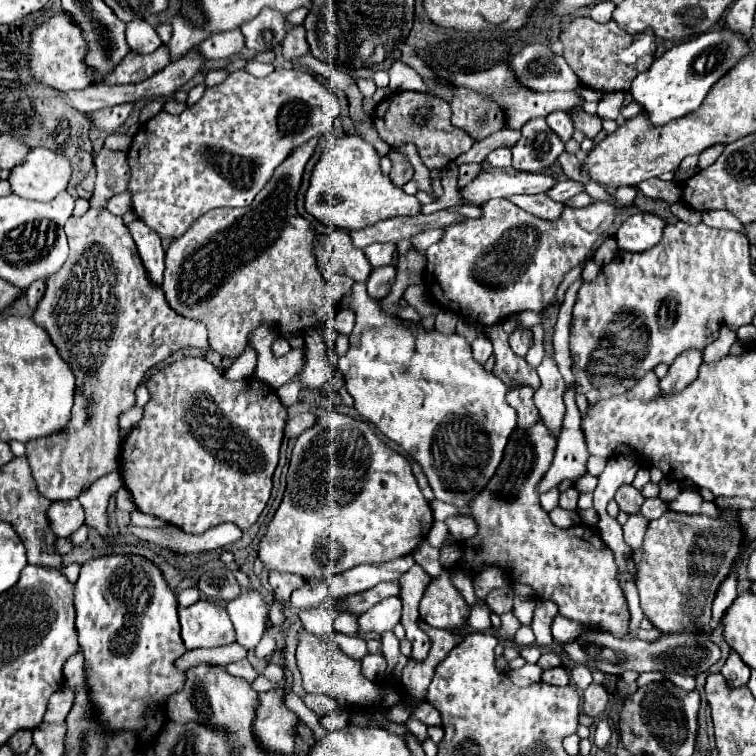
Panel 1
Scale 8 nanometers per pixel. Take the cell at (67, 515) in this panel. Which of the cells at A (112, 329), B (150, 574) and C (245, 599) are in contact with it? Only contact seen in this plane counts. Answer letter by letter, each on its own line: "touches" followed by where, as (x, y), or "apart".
A: touches (64, 499)
B: apart
C: apart

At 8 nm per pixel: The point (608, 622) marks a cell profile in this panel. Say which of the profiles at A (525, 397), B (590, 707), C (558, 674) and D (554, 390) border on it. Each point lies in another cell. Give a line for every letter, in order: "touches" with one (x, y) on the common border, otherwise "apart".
A: touches (528, 428)
B: apart
C: apart
D: touches (547, 426)

